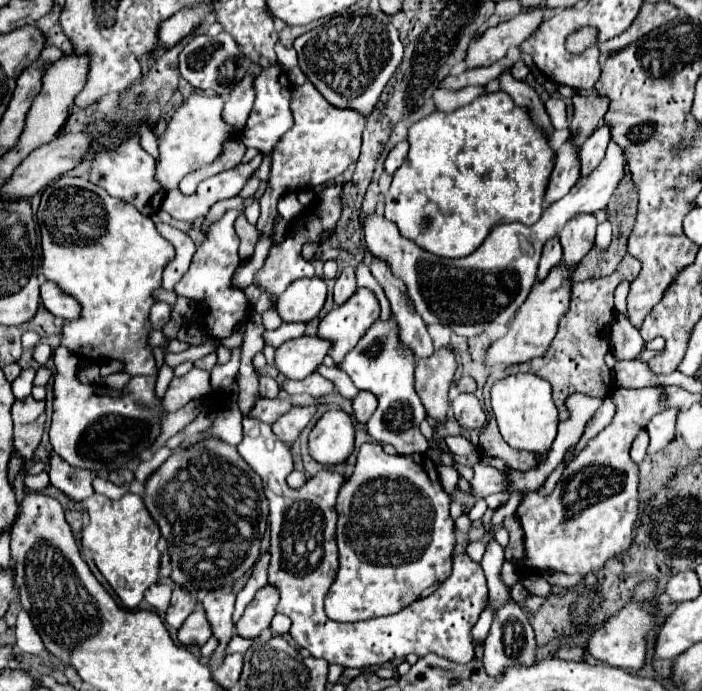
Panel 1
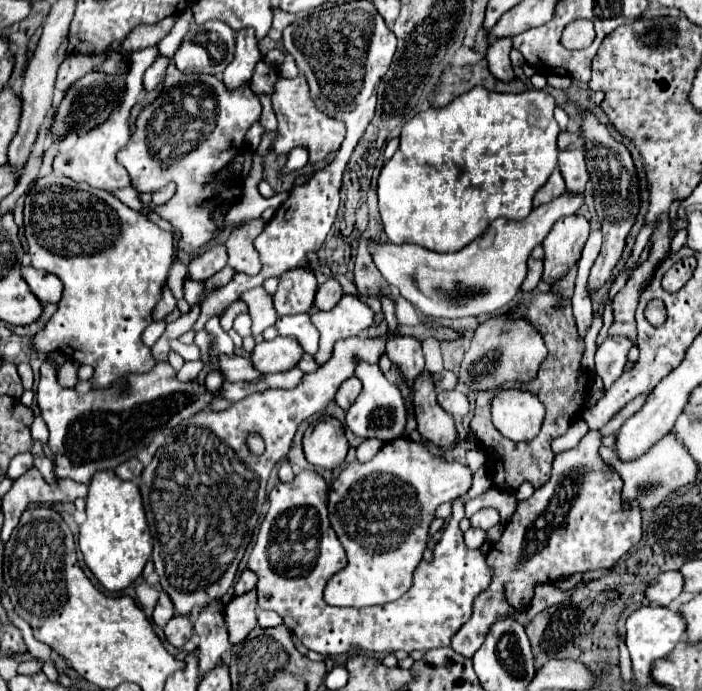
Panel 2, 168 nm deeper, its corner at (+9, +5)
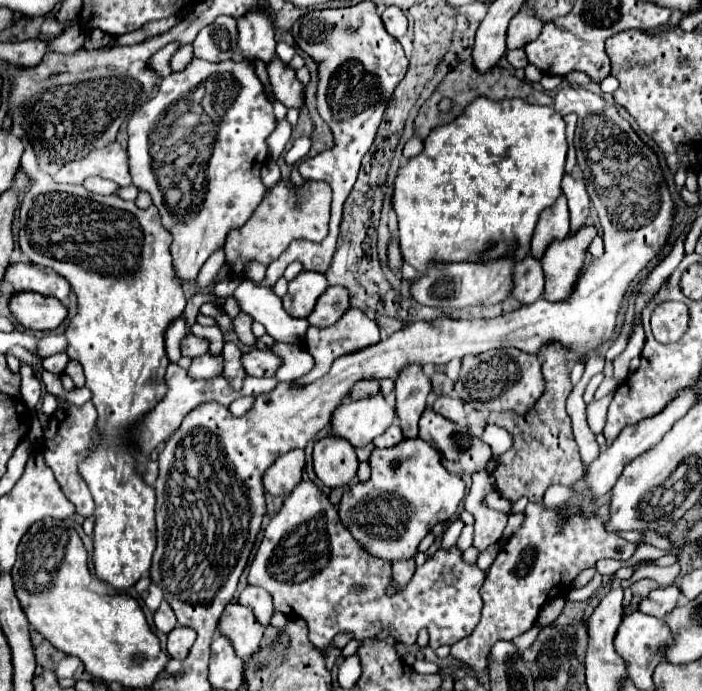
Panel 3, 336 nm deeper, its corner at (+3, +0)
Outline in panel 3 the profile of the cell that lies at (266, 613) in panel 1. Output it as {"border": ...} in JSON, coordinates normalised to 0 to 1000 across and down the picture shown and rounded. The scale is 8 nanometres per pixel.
{"border":[[[326,873],[312,896],[312,913],[332,928],[338,948],[349,954],[369,939],[377,907],[363,896],[355,878]]]}

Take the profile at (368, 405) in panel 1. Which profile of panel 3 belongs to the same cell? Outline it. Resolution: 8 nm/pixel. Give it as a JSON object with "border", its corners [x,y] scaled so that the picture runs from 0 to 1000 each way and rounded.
{"border":[[[511,551],[503,557],[500,569],[497,569],[497,577],[509,580],[509,577],[520,577],[520,575],[528,575],[540,569],[540,554],[537,551]]]}

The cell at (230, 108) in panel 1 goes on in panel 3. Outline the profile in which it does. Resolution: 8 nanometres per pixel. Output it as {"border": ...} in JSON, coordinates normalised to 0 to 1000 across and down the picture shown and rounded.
{"border":[[[375,13],[358,16],[346,27],[340,27],[338,36],[340,36],[340,71],[346,85],[352,85],[355,91],[363,88],[386,91],[386,85],[395,82],[389,36],[380,16]]]}

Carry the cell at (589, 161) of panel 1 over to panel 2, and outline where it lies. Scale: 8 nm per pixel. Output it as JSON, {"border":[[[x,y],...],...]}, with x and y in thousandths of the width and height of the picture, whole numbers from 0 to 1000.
{"border":[[[822,214],[816,220],[796,220],[796,249],[808,266],[811,281],[830,281],[839,263],[839,252],[833,246],[833,220]]]}

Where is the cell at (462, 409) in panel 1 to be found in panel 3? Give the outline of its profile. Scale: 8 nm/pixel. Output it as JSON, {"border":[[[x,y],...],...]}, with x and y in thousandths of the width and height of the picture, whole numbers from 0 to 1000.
{"border":[[[637,572],[623,575],[617,592],[620,592],[623,598],[628,598],[631,603],[648,609],[648,612],[660,612],[662,603],[665,603],[665,601],[662,601],[662,583],[660,583],[654,575],[637,575]]]}

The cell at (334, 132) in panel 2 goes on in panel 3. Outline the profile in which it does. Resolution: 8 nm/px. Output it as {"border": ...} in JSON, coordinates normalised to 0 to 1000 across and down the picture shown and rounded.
{"border":[[[392,85],[380,94],[383,117],[389,126],[392,140],[409,155],[426,155],[426,161],[434,155],[434,132],[426,114],[420,111],[420,103],[412,100],[400,85]]]}

